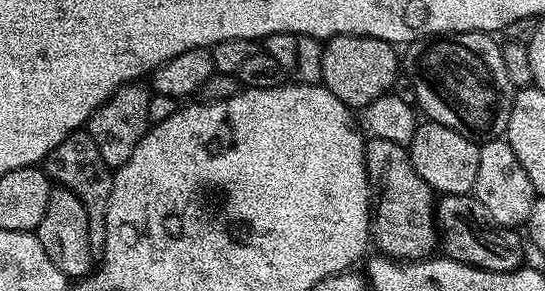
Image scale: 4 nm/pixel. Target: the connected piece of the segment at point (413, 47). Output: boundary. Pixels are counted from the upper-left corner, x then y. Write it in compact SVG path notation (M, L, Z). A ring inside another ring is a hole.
M451 32L415 40L404 52L404 72L416 86L417 107L427 121L448 126L469 140L497 140L508 126L515 88L504 70L502 44L485 32Z

